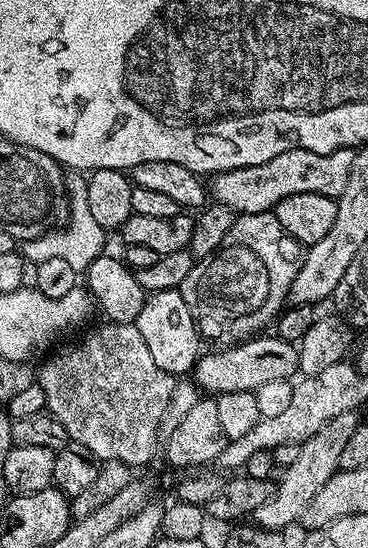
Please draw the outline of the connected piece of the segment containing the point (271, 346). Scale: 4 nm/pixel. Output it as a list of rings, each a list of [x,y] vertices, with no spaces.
[[[265,334],[260,337],[250,337],[236,345],[225,345],[220,349],[213,349],[217,351],[211,352],[210,355],[202,354],[198,358],[197,366],[191,372],[192,382],[196,383],[202,392],[218,396],[236,391],[256,393],[259,385],[268,385],[271,381],[283,381],[284,379],[292,380],[293,374],[296,376],[299,371],[297,347],[278,339],[276,334]]]

